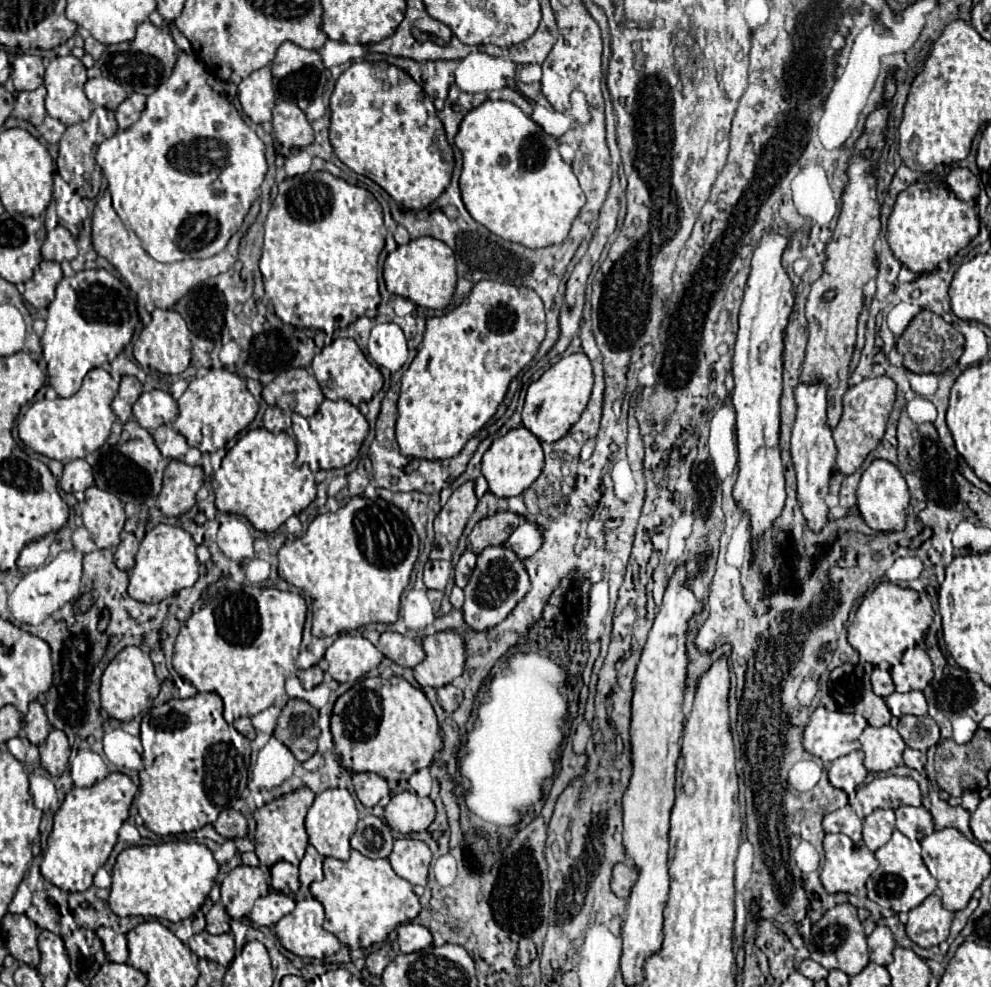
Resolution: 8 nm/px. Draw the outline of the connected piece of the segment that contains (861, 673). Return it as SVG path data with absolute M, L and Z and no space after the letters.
M843 664L831 672L829 696L841 712L861 714L869 726L887 726L891 720L885 700L873 694L869 674L859 664Z

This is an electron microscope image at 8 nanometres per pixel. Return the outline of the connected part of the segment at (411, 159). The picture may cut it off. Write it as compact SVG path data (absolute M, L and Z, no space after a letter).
M353 62L337 80L331 94L331 146L337 158L357 174L377 182L399 206L423 210L435 202L451 182L453 148L447 142L443 122L433 100L403 70L385 62Z

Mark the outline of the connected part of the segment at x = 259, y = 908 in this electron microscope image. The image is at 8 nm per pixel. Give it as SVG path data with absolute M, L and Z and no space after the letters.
M271 892L265 898L259 898L251 910L251 922L253 926L261 928L261 926L273 926L277 924L283 916L291 914L295 908L295 902L281 894L281 892Z

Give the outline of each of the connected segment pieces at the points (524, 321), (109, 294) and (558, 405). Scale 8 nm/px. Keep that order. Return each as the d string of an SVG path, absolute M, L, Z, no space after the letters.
M481 280L471 288L469 300L461 302L455 310L427 320L423 344L403 374L399 394L399 414L395 436L401 454L425 460L443 460L457 456L467 440L479 432L503 402L509 382L533 360L545 338L545 312L543 302L535 290L527 286L501 284Z
M103 268L63 278L47 312L47 328L41 336L43 358L47 360L49 384L63 398L73 396L81 388L81 380L89 370L113 362L131 342L135 324L139 322L135 294Z
M571 354L561 358L537 382L529 386L523 408L523 426L531 430L541 442L551 444L561 440L583 414L587 400L591 396L591 388L593 388L593 370L587 356Z

